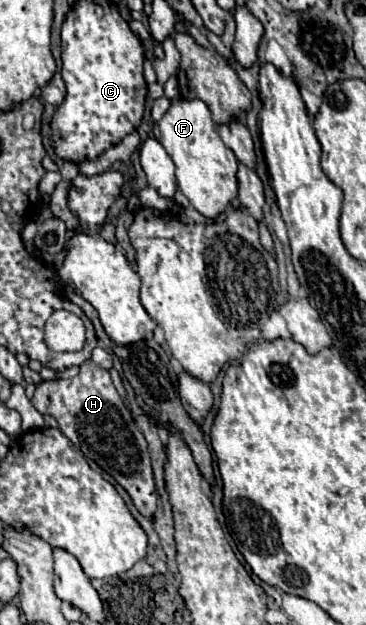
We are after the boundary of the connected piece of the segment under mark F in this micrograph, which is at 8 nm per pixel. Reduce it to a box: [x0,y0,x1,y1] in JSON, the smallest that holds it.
[158,99,238,217]

